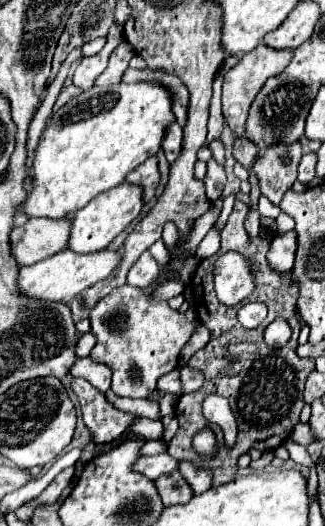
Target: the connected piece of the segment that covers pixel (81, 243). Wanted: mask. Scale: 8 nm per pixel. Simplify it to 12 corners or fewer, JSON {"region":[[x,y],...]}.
{"region":[[119,184],[71,218],[67,248],[105,250],[141,212],[139,188]]}

